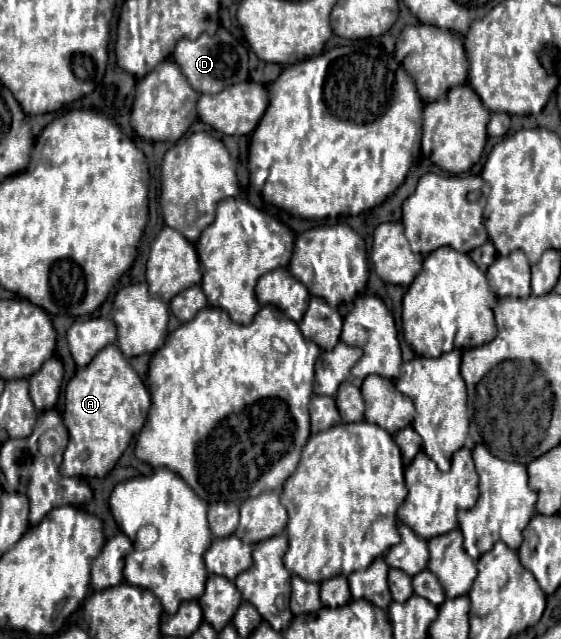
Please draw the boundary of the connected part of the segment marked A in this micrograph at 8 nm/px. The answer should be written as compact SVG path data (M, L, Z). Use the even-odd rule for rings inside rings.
M110 344L100 350L88 366L76 372L68 382L64 396L64 426L68 428L70 440L64 450L60 472L64 476L104 478L128 448L132 436L142 428L150 408L150 394L140 376L122 356L120 348Z

